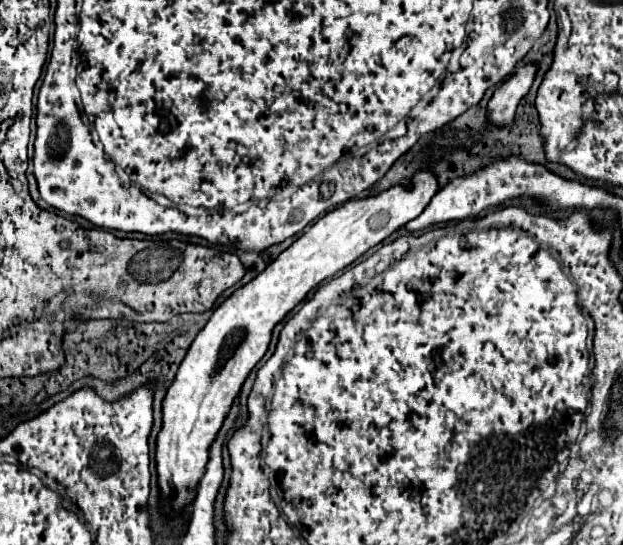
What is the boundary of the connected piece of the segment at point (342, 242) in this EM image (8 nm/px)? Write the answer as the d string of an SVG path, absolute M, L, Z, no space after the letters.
M419 171L409 187L395 185L375 197L345 203L321 217L305 235L269 263L263 273L237 289L213 311L211 319L189 347L163 401L165 423L157 435L155 451L163 507L165 503L171 503L173 509L179 511L195 499L197 483L207 465L207 447L211 445L211 439L215 439L223 415L227 415L227 407L231 407L249 371L265 355L273 327L301 303L313 287L321 285L407 221L415 219L437 189L435 177Z

